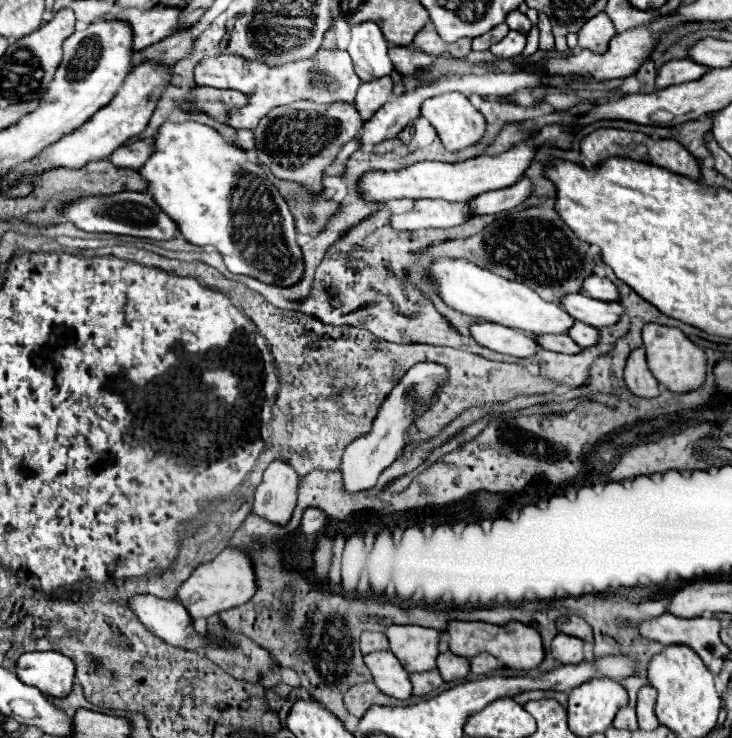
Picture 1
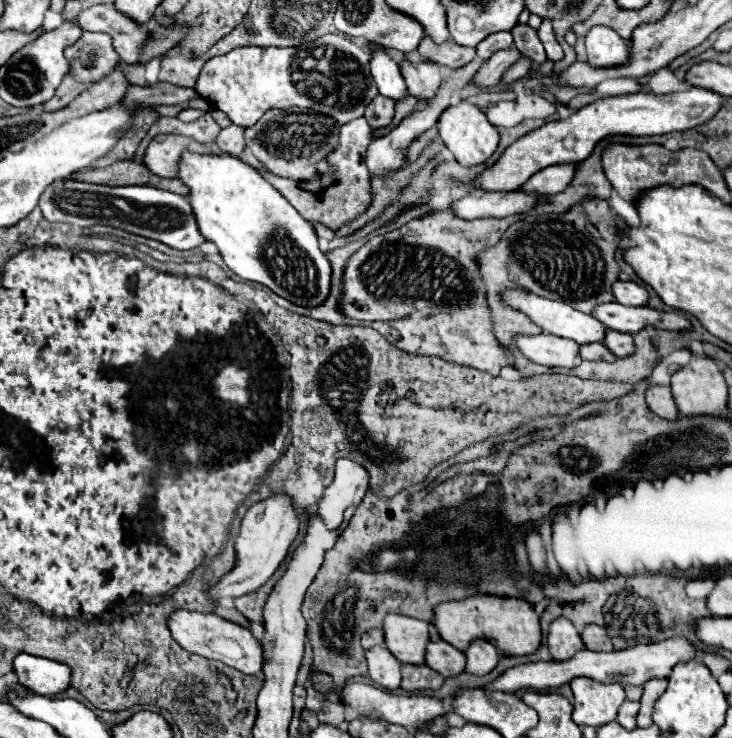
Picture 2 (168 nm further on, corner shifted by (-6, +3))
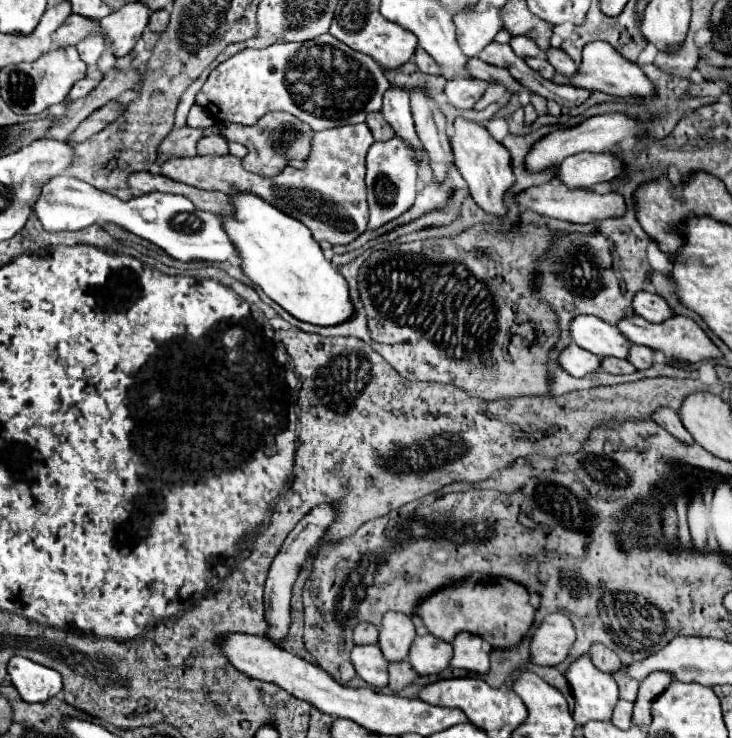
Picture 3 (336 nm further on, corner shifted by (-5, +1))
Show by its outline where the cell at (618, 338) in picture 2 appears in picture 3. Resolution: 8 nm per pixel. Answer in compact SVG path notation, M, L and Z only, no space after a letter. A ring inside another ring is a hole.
M633 345L631 347L631 355L629 355L627 361L633 363L637 369L649 369L653 365L653 351L649 347Z

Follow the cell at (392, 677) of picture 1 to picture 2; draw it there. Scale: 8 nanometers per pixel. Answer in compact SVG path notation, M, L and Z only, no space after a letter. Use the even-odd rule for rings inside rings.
M374 647L366 651L368 661L368 677L388 689L394 691L402 683L402 663L386 649L386 647Z

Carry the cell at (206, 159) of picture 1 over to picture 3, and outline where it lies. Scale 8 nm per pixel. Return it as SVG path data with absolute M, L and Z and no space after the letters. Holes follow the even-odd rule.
M233 195L233 203L235 215L223 217L223 225L235 247L239 247L243 273L259 285L269 299L279 303L295 319L313 325L331 327L353 319L355 307L347 281L337 267L325 261L319 243L303 223L255 195Z

